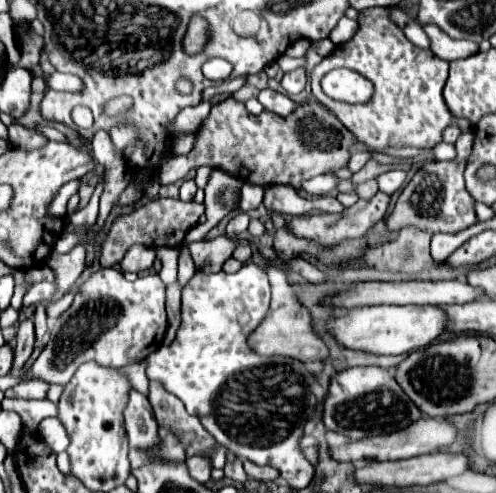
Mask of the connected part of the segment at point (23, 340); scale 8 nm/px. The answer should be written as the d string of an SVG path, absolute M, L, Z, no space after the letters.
M22 321L16 333L14 347L14 369L22 369L34 351L34 323Z

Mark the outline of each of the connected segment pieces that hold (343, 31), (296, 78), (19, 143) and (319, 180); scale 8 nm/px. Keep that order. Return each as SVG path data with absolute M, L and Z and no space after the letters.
M344 17L342 23L338 23L338 25L332 29L330 39L332 39L334 43L342 43L342 41L346 41L348 37L352 37L352 33L356 33L356 29L358 29L358 23L352 21L352 19L348 19L348 17Z
M298 67L298 69L290 71L290 73L284 73L280 85L282 85L282 89L284 89L288 95L300 93L300 91L306 87L306 71L304 71L304 67Z
M10 125L8 127L10 133L10 143L12 147L20 147L20 149L38 149L44 147L48 143L48 139L44 139L44 135L34 127L34 125Z
M320 175L320 177L314 177L314 179L310 179L310 181L306 181L304 185L302 185L302 191L306 191L306 193L312 193L312 195L328 195L328 193L332 193L332 191L336 191L336 187L338 187L338 177L336 175Z

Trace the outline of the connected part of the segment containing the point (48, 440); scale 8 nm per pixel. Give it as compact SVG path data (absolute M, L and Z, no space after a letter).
M56 417L44 419L44 421L40 423L40 427L38 427L38 435L40 435L40 439L44 439L44 443L46 443L54 453L66 451L68 443L70 443L70 439L68 439L68 435L66 435L66 429L62 427L62 423L60 423Z

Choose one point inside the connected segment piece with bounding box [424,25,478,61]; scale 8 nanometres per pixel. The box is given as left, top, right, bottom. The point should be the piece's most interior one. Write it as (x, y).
(445, 47)

